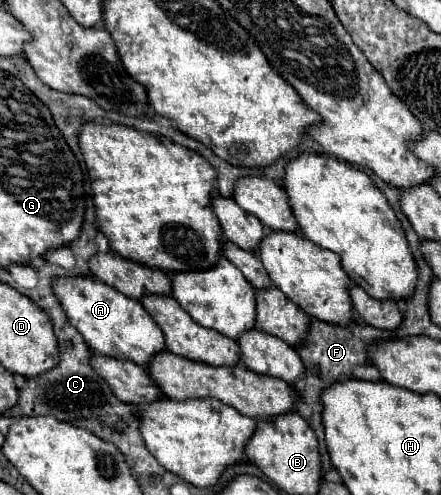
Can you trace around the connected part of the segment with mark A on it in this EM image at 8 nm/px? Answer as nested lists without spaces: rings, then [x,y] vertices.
[[[58,278],[54,282],[54,292],[68,314],[72,326],[84,336],[96,354],[104,354],[118,360],[132,360],[136,364],[150,364],[154,352],[164,352],[164,334],[158,324],[150,318],[138,300],[132,300],[118,292],[116,288],[96,280],[96,278]]]

